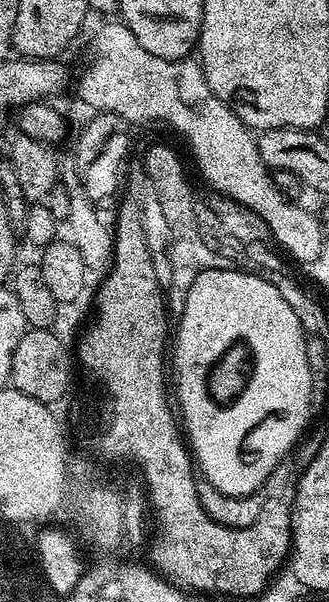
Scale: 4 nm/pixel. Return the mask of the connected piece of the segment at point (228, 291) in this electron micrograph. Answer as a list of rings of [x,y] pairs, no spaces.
[[[218,266],[211,271],[202,271],[191,282],[191,287],[185,297],[183,310],[178,312],[179,328],[176,331],[174,328],[173,331],[173,351],[175,347],[175,383],[173,379],[173,387],[174,390],[175,387],[179,390],[180,408],[178,407],[178,410],[181,412],[181,423],[185,428],[185,435],[189,440],[194,462],[197,464],[202,478],[213,484],[223,494],[247,495],[253,494],[262,486],[264,481],[271,476],[277,464],[292,454],[293,448],[291,446],[299,438],[300,442],[308,430],[307,418],[311,415],[311,403],[313,403],[309,361],[306,360],[308,336],[303,330],[301,321],[293,313],[293,306],[289,305],[284,297],[281,297],[281,293],[277,291],[275,286],[262,275],[252,273],[247,269],[241,269],[241,271],[223,270],[222,266]]]

